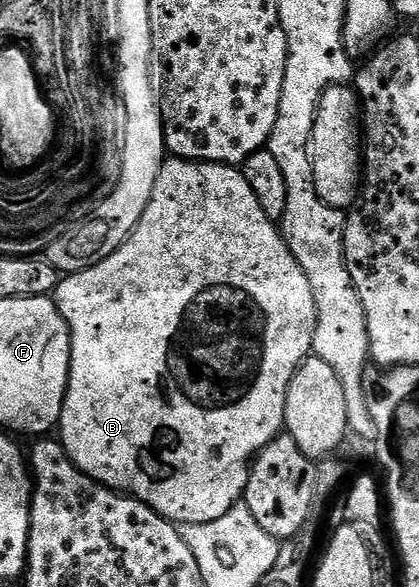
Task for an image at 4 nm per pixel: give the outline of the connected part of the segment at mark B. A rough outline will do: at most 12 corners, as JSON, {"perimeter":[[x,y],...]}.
{"perimeter":[[165,158],[64,275],[58,439],[177,525],[285,430],[316,302],[243,170]]}

